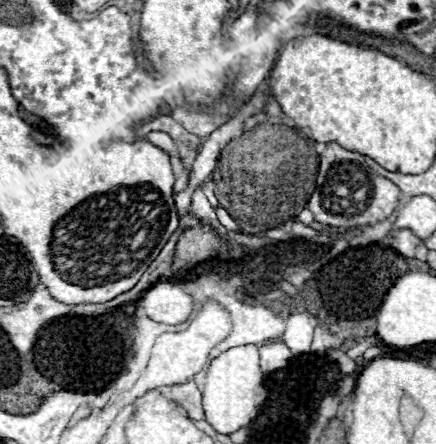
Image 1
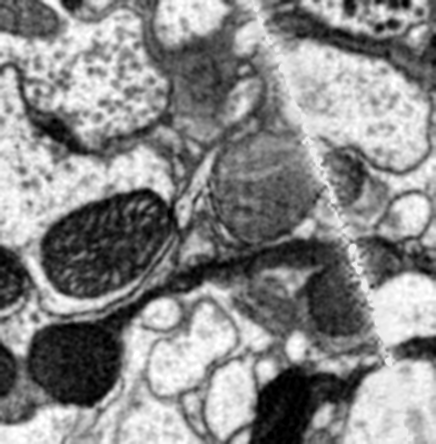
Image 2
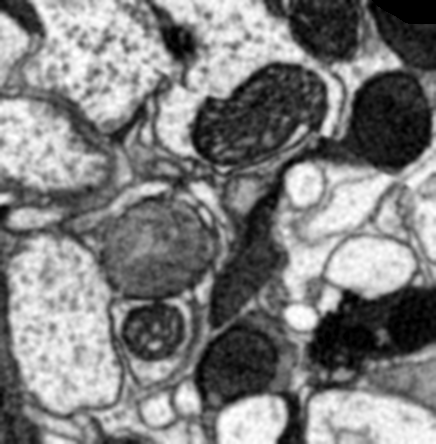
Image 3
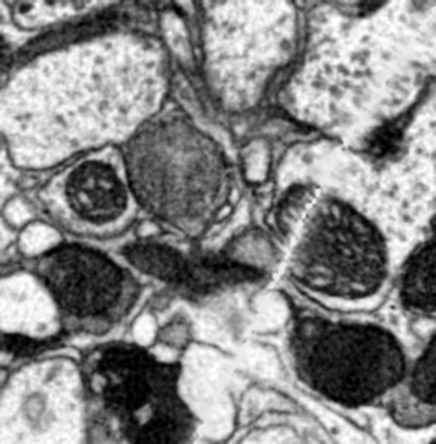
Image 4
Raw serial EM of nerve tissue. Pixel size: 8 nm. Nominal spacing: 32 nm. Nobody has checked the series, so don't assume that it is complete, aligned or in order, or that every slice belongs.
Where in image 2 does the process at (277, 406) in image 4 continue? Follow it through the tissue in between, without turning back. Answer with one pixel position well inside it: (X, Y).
(193, 406)

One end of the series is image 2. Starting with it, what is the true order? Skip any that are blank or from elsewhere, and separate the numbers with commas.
2, 1, 3, 4

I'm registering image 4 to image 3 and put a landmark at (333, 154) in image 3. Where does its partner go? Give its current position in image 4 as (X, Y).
(304, 335)

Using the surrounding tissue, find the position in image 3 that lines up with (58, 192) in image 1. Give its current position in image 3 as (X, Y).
(239, 62)

